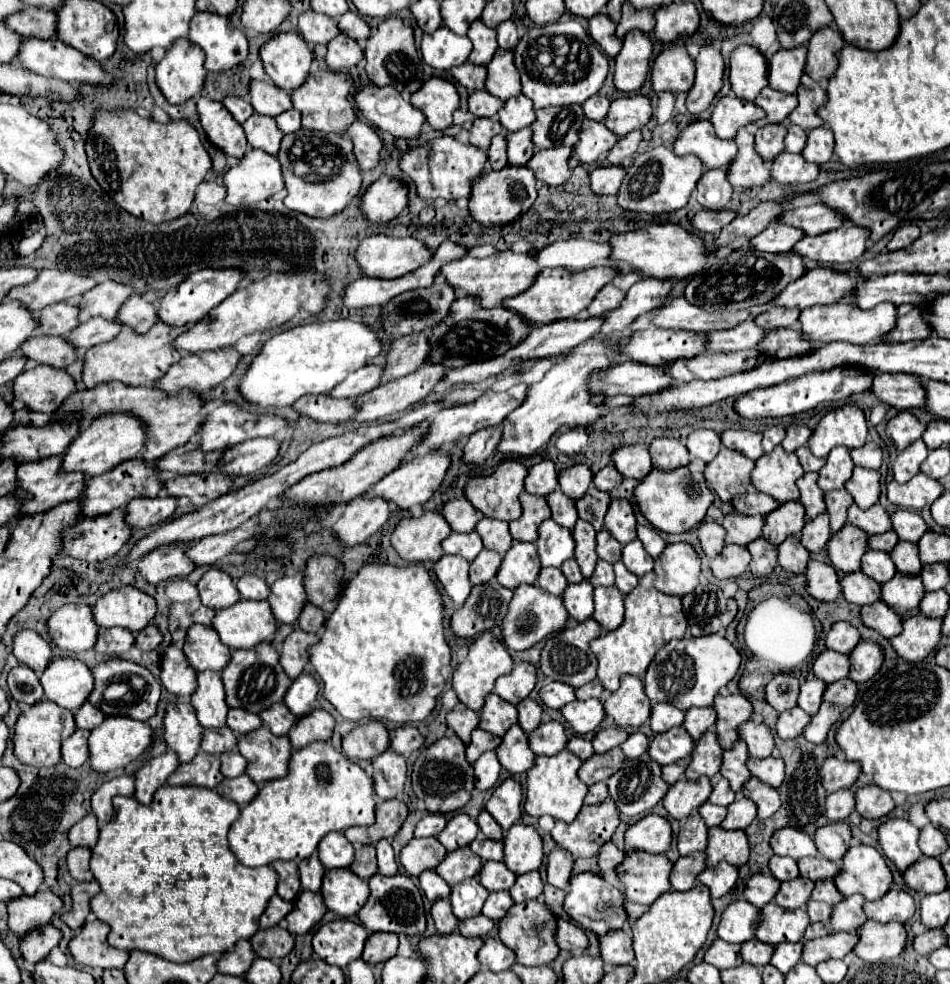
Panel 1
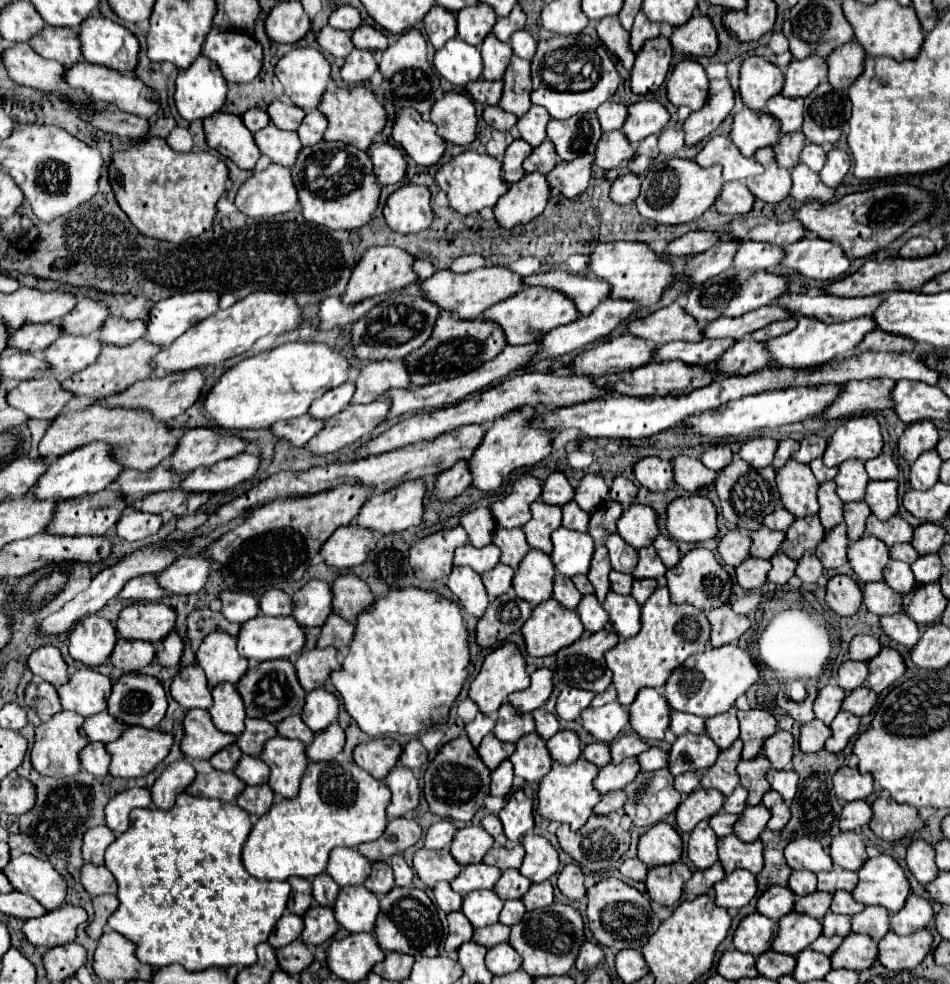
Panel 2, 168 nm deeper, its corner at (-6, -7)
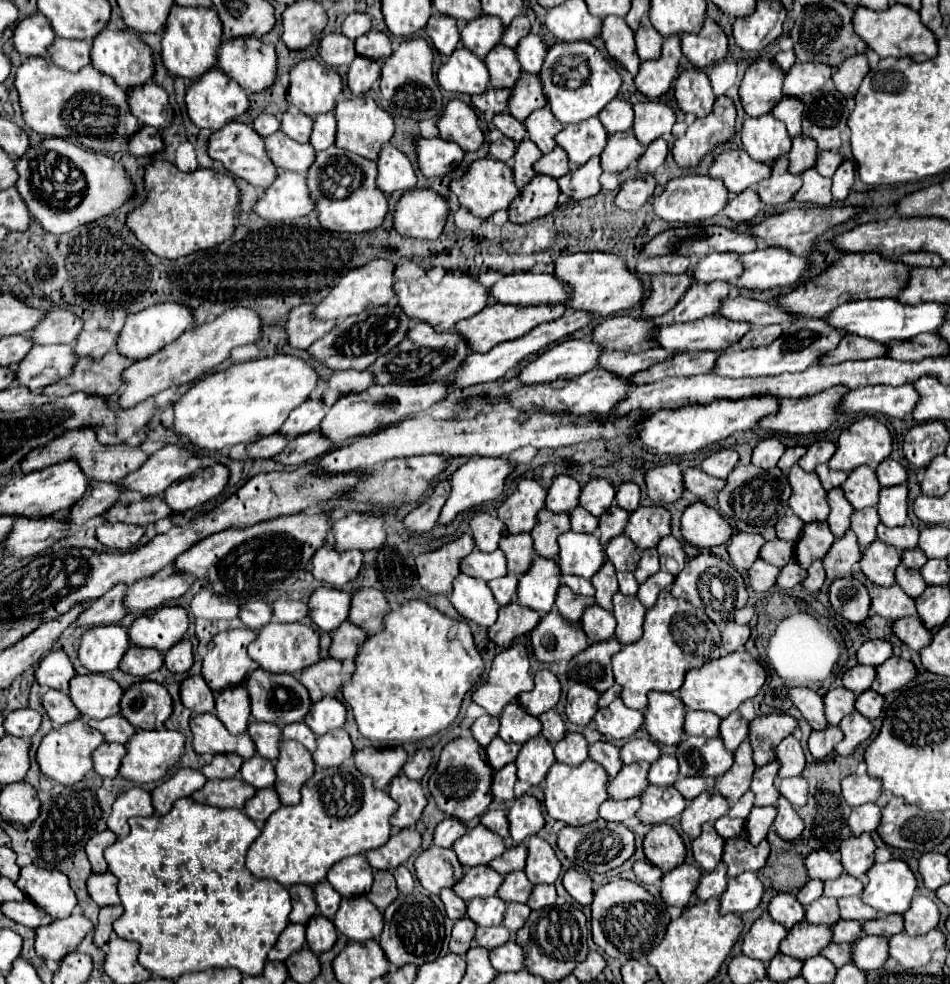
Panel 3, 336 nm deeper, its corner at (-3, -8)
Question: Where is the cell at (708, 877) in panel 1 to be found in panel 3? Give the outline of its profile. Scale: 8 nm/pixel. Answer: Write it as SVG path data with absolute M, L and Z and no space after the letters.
M744 872L728 880L728 890L720 898L720 914L738 914L754 910L764 894L764 886L754 872Z

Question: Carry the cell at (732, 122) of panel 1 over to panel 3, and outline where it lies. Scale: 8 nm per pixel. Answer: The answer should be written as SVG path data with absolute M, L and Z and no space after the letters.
M764 114L762 118L748 118L744 122L742 144L750 158L756 158L758 162L774 162L778 156L790 152L792 138L780 120L772 114Z

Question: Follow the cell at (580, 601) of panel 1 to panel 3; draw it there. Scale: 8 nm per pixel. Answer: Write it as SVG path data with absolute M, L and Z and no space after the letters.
M594 604L594 606L586 608L586 612L582 616L582 628L584 628L588 640L604 642L604 640L610 640L614 636L616 620L610 612L606 612L598 604Z

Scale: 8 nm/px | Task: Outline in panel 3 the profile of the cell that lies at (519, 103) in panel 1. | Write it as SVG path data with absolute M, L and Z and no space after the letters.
M548 106L532 112L526 122L524 122L526 130L528 130L528 138L544 152L552 152L556 148L556 140L554 136L564 128L562 122L558 122L554 118L554 114L548 110Z

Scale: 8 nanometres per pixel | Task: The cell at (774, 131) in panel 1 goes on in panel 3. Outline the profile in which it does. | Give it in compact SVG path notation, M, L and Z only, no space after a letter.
M800 134L800 136L792 138L792 150L788 154L790 172L792 174L802 174L804 170L814 168L816 154L818 154L818 146L816 146L816 140L812 136Z

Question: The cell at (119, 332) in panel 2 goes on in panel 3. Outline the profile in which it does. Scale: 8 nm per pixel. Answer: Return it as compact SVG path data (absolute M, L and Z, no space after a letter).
M108 330L80 332L76 346L74 346L76 356L90 356L92 360L98 360L106 352L116 350L116 338L118 338L118 334L112 334Z

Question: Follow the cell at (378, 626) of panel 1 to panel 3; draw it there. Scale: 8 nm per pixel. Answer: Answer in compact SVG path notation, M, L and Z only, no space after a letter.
M412 600L404 606L400 606L398 610L392 610L386 618L384 618L384 632L376 634L376 636L368 636L368 640L364 642L364 646L360 648L358 656L356 656L356 672L352 676L352 680L348 684L344 684L342 688L342 694L346 698L346 702L352 706L352 712L354 712L354 718L356 718L356 724L362 732L364 738L372 740L372 742L418 742L418 740L424 740L436 732L442 732L446 730L454 718L458 716L458 710L462 706L462 700L464 700L464 694L478 682L478 678L482 676L484 672L484 660L482 656L478 654L476 646L474 646L474 638L470 634L470 628L466 622L458 622L458 620L452 620L448 616L444 616L442 612L438 612L436 608L428 606L426 602L422 600Z

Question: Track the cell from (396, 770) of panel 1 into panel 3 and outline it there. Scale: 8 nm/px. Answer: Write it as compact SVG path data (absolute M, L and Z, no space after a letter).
M400 774L390 784L390 796L398 802L398 812L390 820L392 832L412 828L422 818L422 810L426 806L426 794L422 786Z

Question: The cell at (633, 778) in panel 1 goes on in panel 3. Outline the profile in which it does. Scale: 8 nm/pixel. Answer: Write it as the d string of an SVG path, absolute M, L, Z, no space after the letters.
M648 786L642 794L642 808L638 810L638 820L644 824L664 824L684 812L686 800L676 794L676 788L656 788Z

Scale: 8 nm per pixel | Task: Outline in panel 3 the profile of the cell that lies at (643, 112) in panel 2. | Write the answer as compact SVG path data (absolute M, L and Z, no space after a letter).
M638 102L634 104L634 114L634 132L644 146L664 134L670 134L676 122L674 110L662 102Z

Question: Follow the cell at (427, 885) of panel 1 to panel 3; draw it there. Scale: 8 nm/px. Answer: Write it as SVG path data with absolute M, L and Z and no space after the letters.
M444 888L444 890L440 892L440 898L442 898L444 906L446 906L448 918L452 918L452 920L464 918L464 914L466 914L466 902L464 902L460 896L456 896L452 888Z

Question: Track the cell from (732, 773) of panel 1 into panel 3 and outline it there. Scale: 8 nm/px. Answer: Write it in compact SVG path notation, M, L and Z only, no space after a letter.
M774 760L754 772L752 788L750 788L756 794L754 806L776 806L776 802L780 798L780 792L774 786L778 770L780 770L780 764Z

